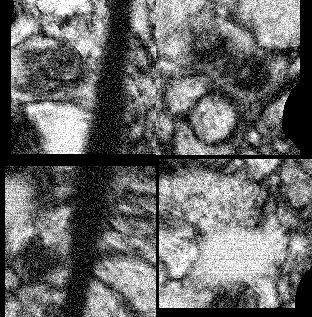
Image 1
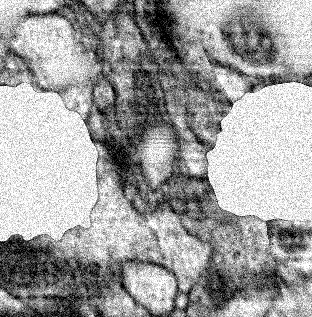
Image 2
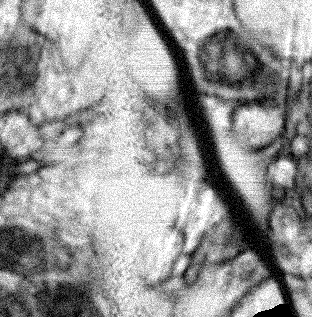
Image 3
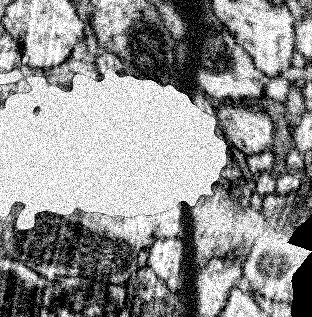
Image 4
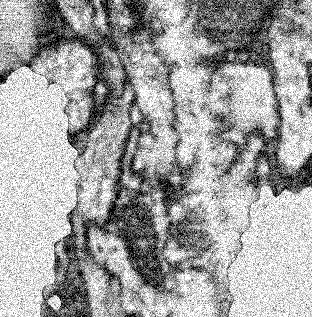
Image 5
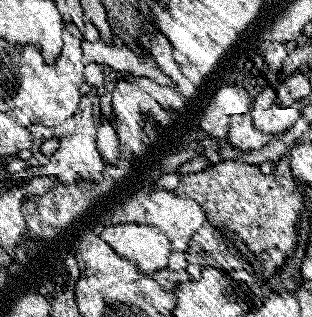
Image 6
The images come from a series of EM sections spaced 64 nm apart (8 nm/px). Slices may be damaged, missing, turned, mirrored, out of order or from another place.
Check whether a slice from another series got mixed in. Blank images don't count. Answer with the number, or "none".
5

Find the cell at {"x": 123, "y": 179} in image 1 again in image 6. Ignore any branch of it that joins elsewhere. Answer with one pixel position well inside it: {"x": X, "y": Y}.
{"x": 197, "y": 165}

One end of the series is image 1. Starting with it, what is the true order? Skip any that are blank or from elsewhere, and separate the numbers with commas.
1, 6, 3, 2, 4

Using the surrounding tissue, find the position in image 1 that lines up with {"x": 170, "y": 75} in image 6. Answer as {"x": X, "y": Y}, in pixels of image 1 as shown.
{"x": 141, "y": 37}

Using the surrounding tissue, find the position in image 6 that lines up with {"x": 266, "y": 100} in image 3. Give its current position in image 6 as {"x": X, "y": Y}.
{"x": 242, "y": 81}

